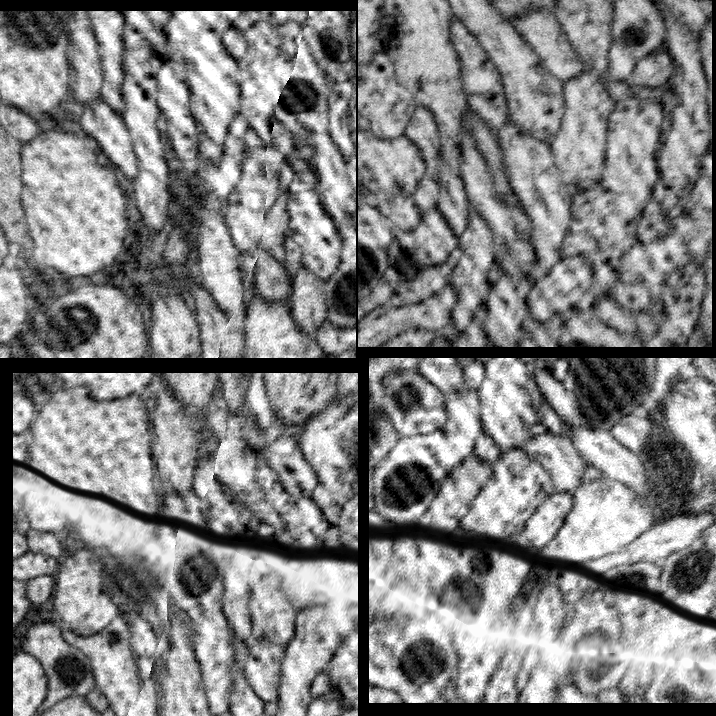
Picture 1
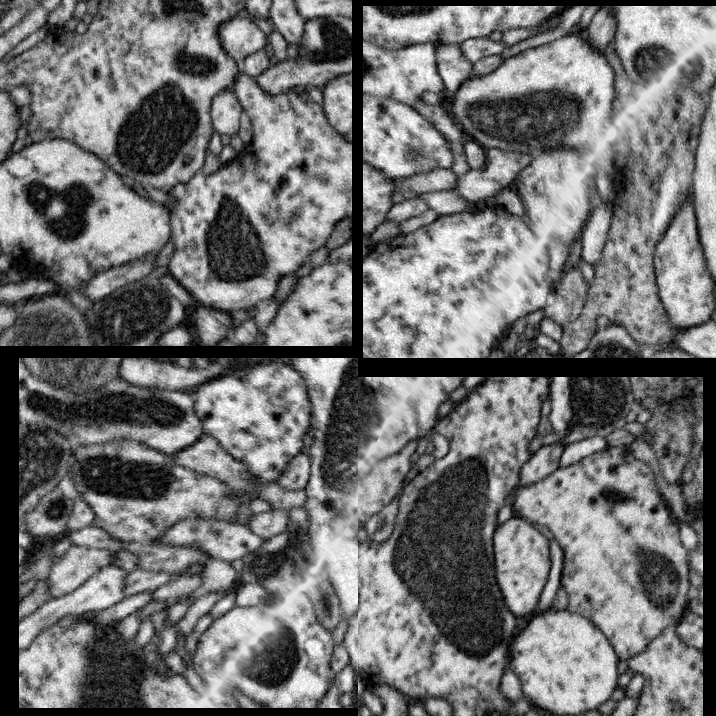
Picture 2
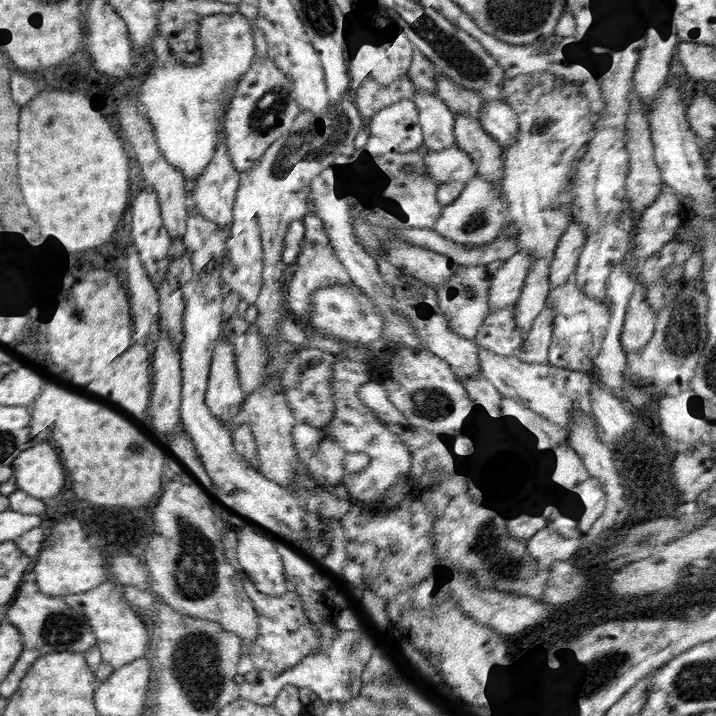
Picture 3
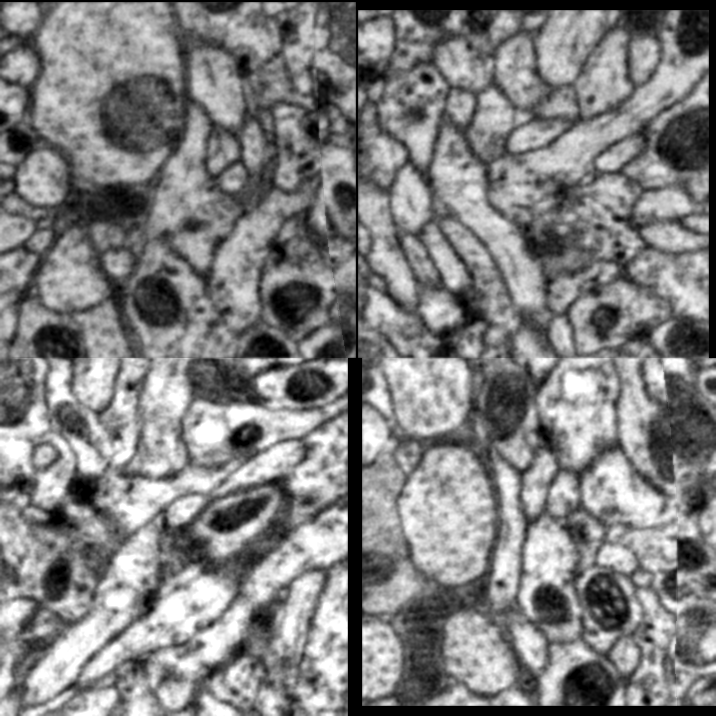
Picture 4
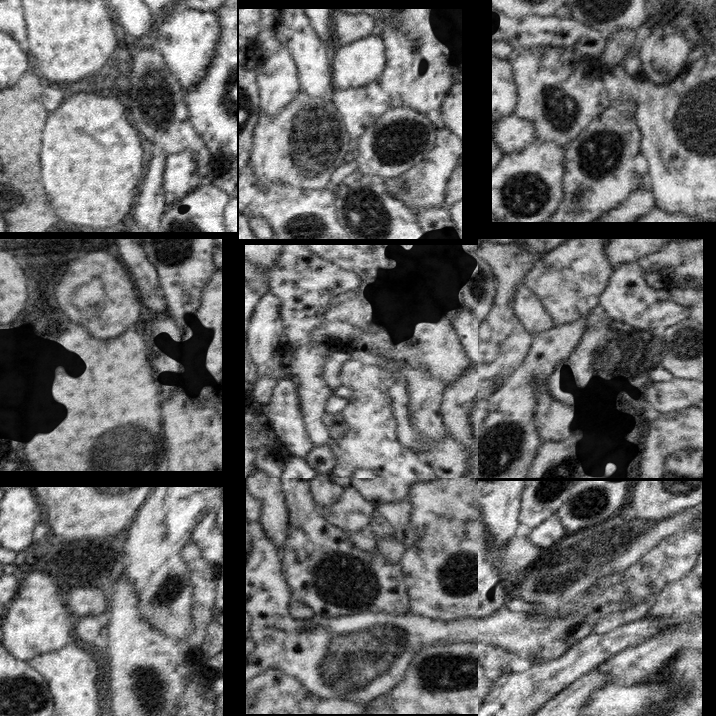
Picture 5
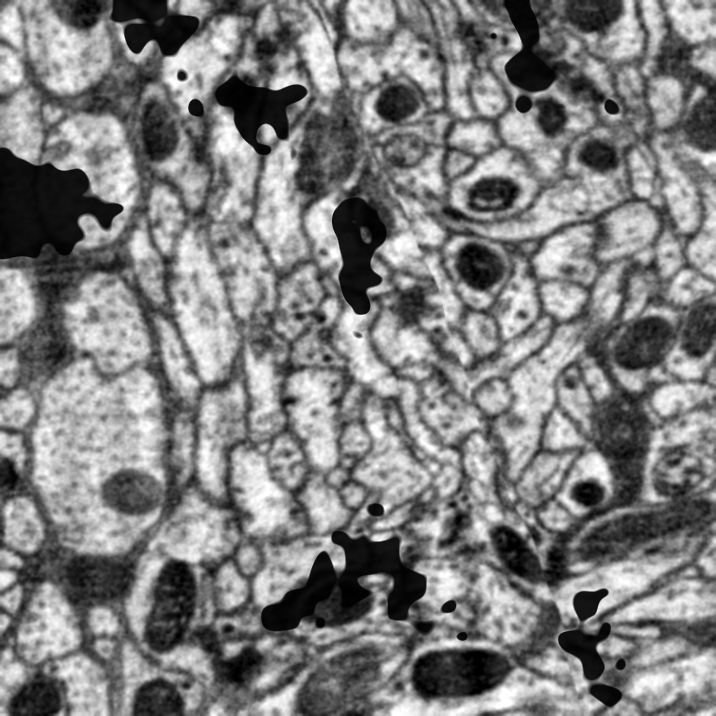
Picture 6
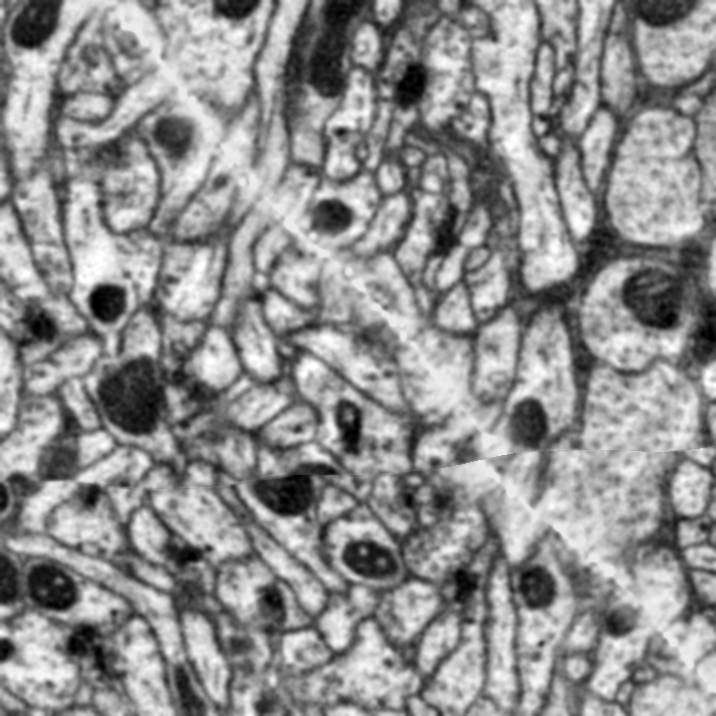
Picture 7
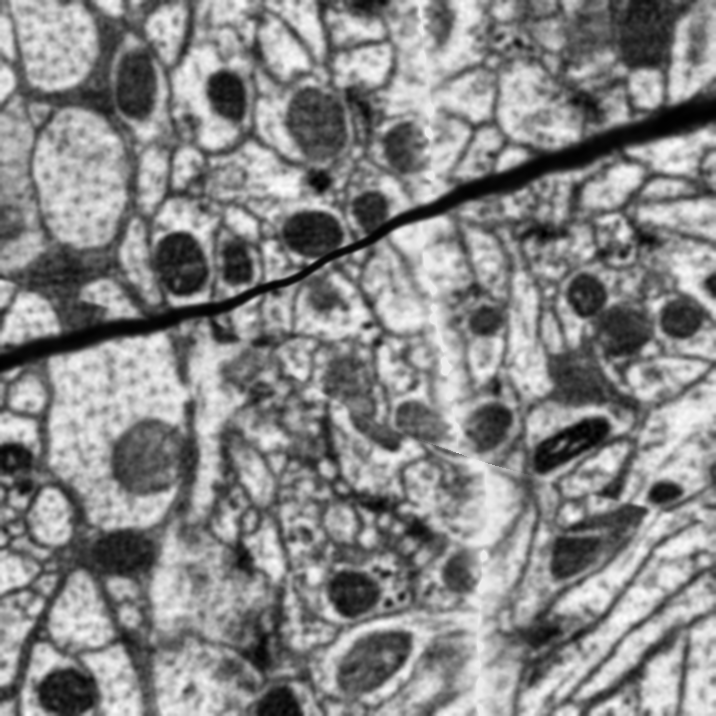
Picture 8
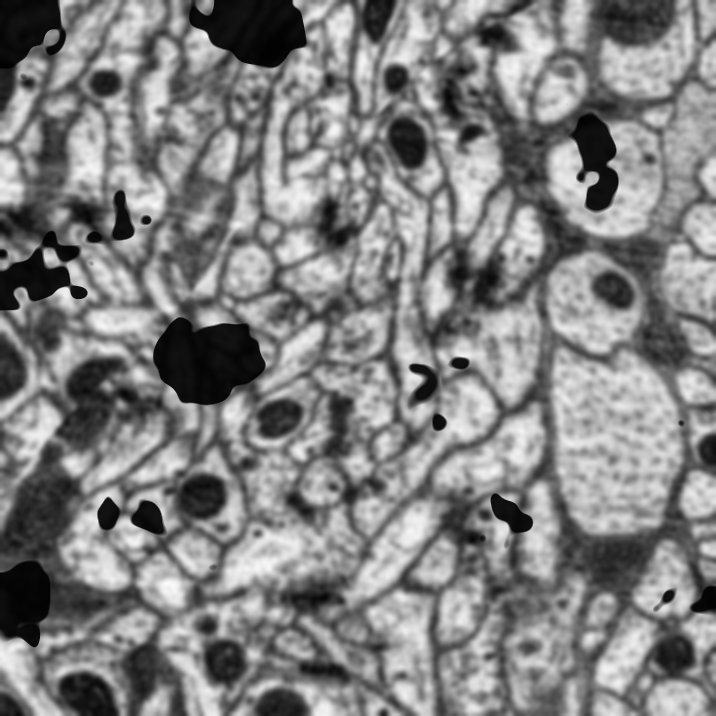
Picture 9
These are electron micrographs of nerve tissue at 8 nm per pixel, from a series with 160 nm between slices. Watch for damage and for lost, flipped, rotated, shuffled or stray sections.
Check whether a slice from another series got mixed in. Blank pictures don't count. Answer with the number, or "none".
2

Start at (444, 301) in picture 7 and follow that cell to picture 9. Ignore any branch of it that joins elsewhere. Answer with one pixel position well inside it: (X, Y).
(441, 235)

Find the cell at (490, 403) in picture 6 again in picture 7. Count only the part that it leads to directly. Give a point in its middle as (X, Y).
(126, 494)

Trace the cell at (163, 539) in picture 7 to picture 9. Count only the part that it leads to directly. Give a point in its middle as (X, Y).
(126, 532)

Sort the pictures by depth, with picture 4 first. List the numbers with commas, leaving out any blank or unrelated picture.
4, 8, 5, 6, 3, 9, 1, 7

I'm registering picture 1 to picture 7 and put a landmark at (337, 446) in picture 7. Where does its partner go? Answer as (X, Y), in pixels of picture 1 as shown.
(386, 441)

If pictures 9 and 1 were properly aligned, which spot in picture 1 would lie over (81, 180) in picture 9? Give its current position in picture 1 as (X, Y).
(638, 154)

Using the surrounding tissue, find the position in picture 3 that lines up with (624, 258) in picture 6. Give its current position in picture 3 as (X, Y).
(604, 254)

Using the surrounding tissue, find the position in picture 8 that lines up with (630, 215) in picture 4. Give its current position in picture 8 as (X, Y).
(614, 179)

